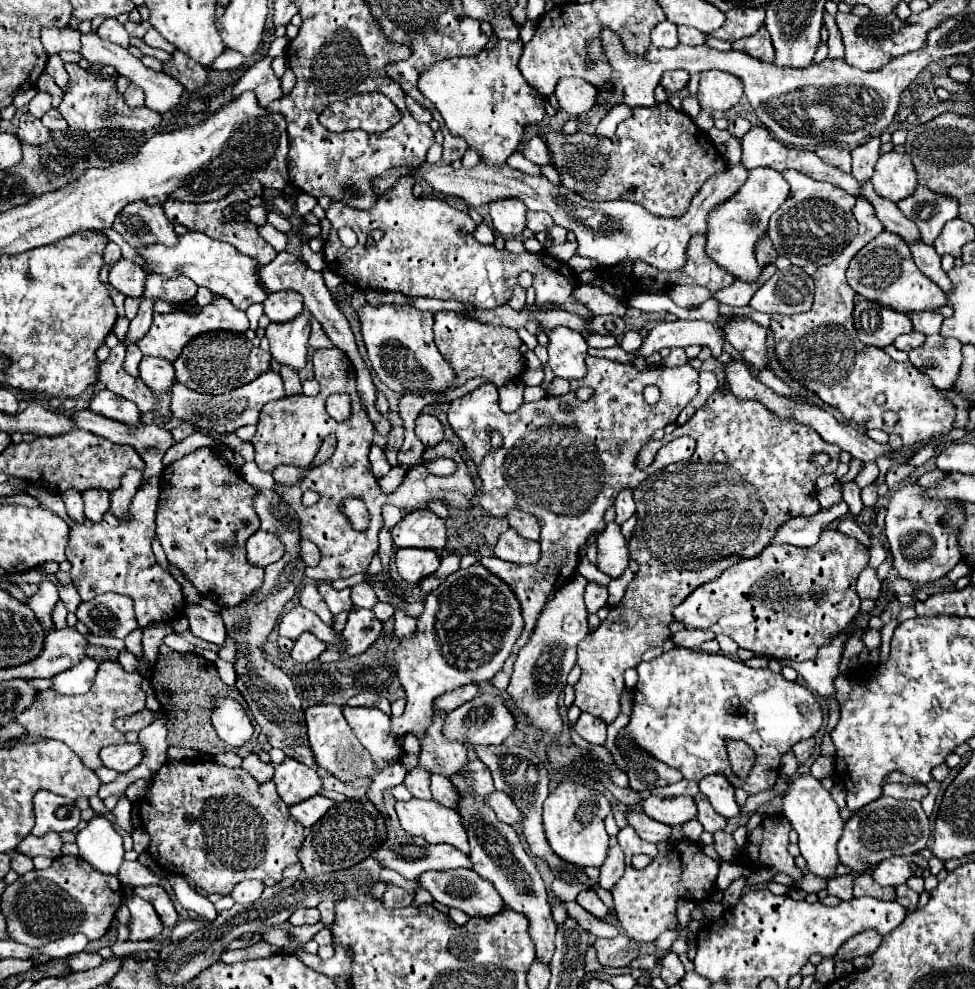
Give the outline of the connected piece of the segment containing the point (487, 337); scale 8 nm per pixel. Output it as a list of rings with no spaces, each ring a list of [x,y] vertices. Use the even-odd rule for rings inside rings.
[[[440,311],[434,315],[434,319],[436,319],[434,341],[436,341],[442,357],[446,357],[446,361],[458,373],[456,387],[466,383],[472,377],[488,377],[488,381],[502,387],[508,381],[512,381],[514,377],[522,375],[524,357],[518,351],[522,341],[514,329],[504,327],[504,325],[482,323],[478,319],[470,319],[460,313],[454,313],[454,311]]]

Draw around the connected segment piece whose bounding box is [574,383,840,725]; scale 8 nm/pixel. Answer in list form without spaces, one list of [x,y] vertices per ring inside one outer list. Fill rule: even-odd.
[[[726,383],[718,385],[706,405],[668,435],[668,443],[680,435],[688,435],[696,441],[694,455],[688,461],[658,469],[650,479],[642,481],[642,485],[634,489],[638,523],[632,537],[626,541],[626,547],[630,557],[638,561],[640,569],[626,587],[622,601],[614,605],[600,627],[594,633],[588,633],[576,647],[576,665],[582,669],[582,675],[574,685],[574,705],[584,713],[600,717],[608,725],[620,715],[624,671],[636,667],[642,661],[644,651],[662,645],[672,637],[668,629],[672,623],[672,609],[678,607],[696,587],[716,581],[728,567],[756,557],[766,545],[770,545],[782,521],[818,513],[820,503],[816,499],[814,483],[822,473],[836,471],[840,455],[836,445],[822,441],[822,437],[816,431],[810,431],[810,427],[794,421],[792,417],[778,417],[754,399],[738,399]],[[816,453],[830,455],[830,463],[826,467],[814,465],[812,455]]]

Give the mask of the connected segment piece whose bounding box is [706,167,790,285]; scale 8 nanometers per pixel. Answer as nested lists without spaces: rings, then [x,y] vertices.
[[[758,167],[750,171],[748,181],[738,193],[734,193],[734,197],[730,197],[730,201],[724,201],[722,205],[718,205],[718,209],[714,209],[714,213],[710,213],[710,217],[706,217],[706,253],[736,281],[744,281],[750,285],[758,283],[764,267],[760,267],[756,261],[756,243],[768,233],[768,219],[786,201],[788,191],[790,185],[784,181],[782,173]]]

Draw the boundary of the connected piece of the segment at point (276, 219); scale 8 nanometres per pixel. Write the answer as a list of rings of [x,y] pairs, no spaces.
[[[270,212],[270,214],[267,215],[267,222],[274,225],[274,227],[283,233],[290,233],[293,230],[291,222],[276,213]]]

